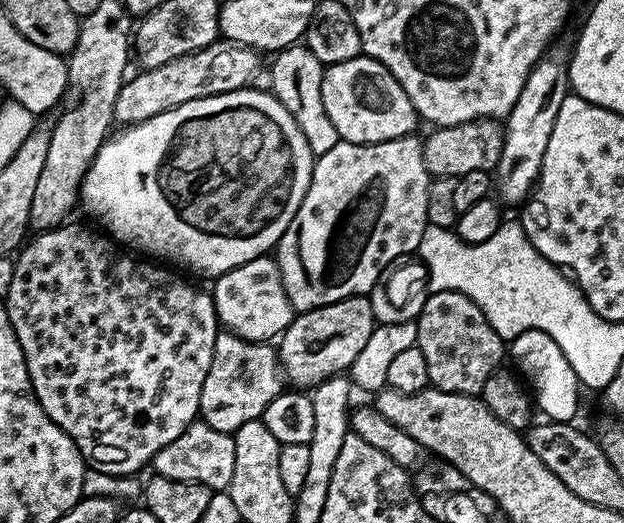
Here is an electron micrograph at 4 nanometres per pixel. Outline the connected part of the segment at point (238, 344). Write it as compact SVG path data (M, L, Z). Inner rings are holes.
M220 332L213 344L213 364L209 364L209 376L205 376L205 388L201 388L199 418L217 432L234 435L241 424L262 419L265 408L281 392L281 371L274 345L250 342L230 332Z

